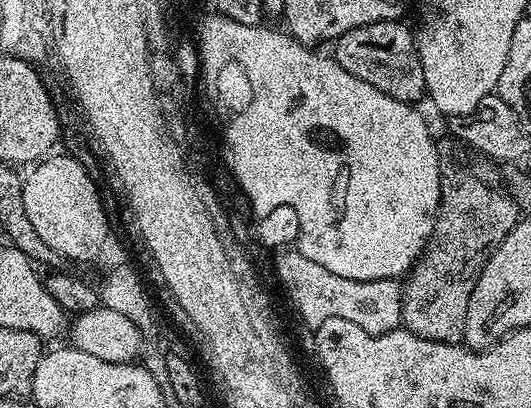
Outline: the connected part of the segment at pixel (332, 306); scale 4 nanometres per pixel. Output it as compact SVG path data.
M317 264L317 299L301 299L301 309L298 318L311 329L321 327L328 319L351 321L368 335L385 335L396 330L401 323L401 300L397 285L391 279L372 279L361 281L339 277Z

